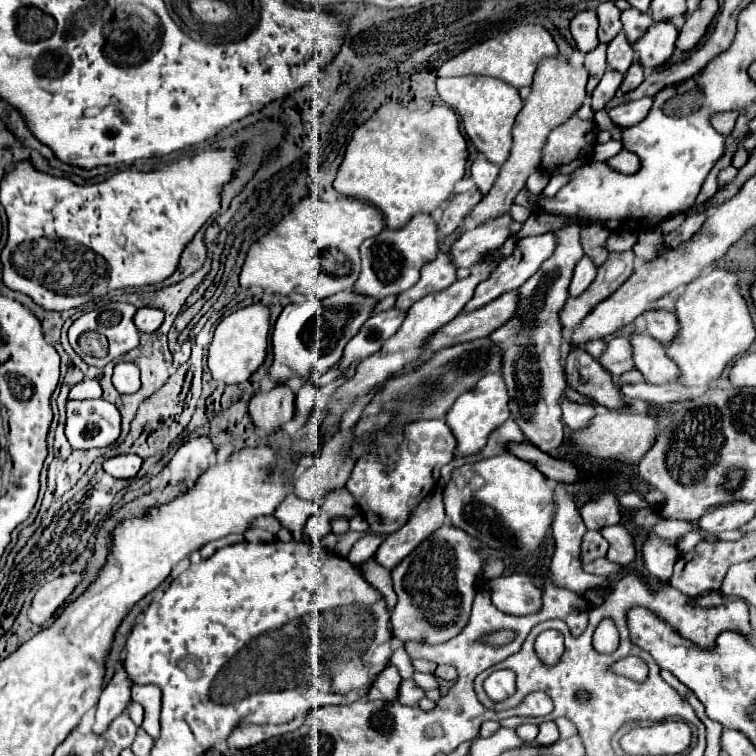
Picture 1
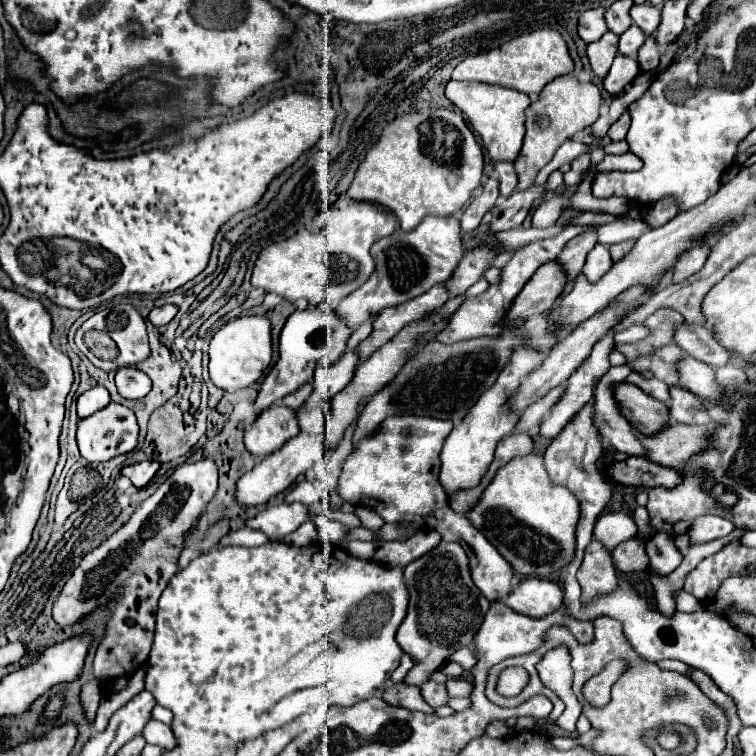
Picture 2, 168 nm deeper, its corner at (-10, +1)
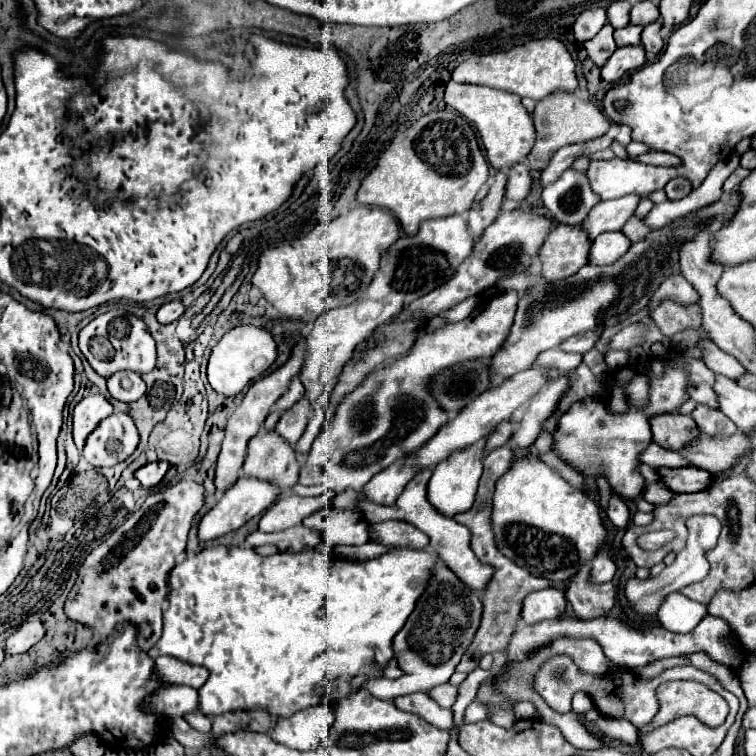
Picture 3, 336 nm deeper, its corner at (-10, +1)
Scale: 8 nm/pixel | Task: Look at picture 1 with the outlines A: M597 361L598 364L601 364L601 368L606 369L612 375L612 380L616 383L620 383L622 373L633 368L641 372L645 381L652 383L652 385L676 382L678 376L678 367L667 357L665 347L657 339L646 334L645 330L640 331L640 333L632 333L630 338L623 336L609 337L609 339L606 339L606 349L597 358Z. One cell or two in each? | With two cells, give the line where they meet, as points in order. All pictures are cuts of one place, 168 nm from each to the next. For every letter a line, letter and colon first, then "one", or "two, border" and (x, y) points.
A: two, border (629, 338), (631, 358), (635, 367)

